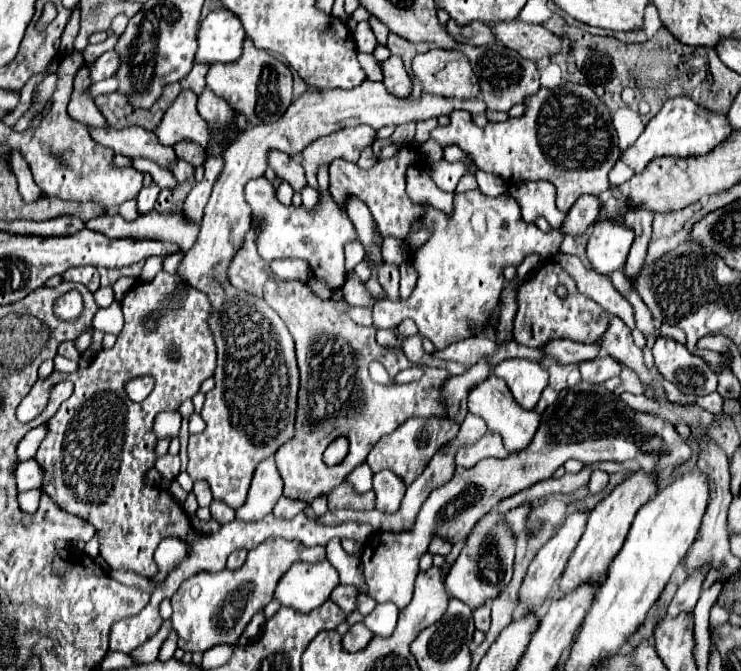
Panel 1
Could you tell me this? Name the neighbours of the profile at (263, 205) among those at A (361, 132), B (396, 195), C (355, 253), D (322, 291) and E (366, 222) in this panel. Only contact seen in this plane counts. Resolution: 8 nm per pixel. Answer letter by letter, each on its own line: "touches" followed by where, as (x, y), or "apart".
A: touches (317, 177)
B: touches (330, 190)
C: touches (344, 256)
D: touches (323, 282)
E: touches (352, 223)

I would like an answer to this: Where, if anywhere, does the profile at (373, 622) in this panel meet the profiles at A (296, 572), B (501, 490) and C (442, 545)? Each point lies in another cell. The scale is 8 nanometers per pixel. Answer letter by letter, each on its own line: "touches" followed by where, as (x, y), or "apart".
A: apart
B: touches (391, 602)
C: apart

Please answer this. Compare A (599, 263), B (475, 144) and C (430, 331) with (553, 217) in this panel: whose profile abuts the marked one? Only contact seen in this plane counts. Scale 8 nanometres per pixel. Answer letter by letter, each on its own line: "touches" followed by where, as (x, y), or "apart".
A: apart
B: touches (548, 181)
C: touches (522, 216)

